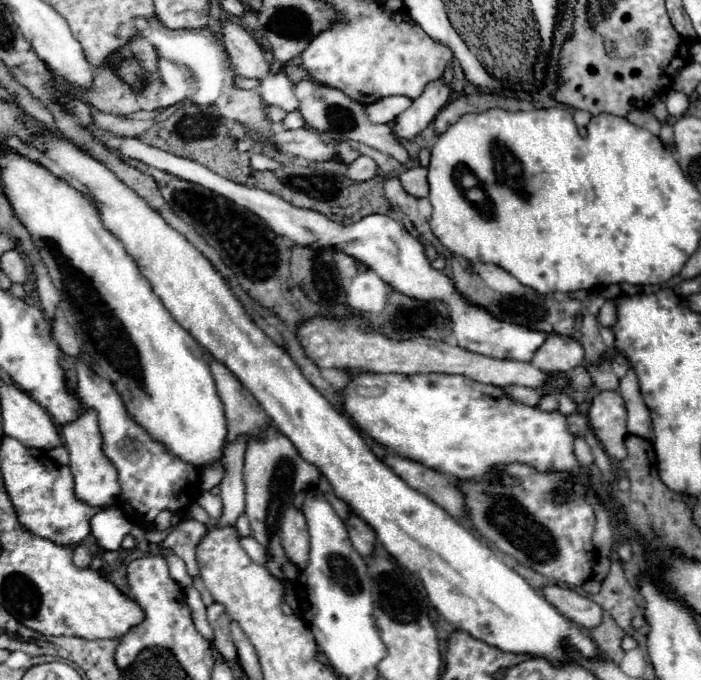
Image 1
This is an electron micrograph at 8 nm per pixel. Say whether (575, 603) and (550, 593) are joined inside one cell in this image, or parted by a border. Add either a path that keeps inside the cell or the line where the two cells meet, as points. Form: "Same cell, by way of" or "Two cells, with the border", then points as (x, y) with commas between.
Same cell, by way of (562, 601)

